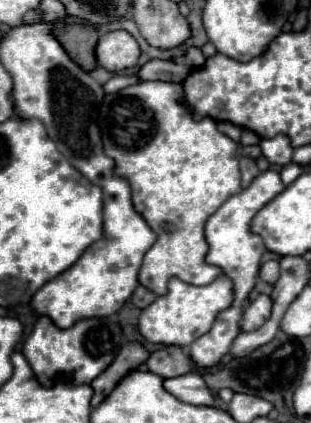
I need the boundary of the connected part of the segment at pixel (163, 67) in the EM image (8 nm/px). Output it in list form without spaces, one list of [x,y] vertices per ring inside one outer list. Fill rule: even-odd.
[[[150,59],[138,69],[136,75],[140,81],[160,79],[160,81],[170,81],[170,83],[180,83],[190,73],[188,69],[192,71],[192,67],[186,67],[186,65],[176,65],[176,63],[162,61],[162,59]]]

